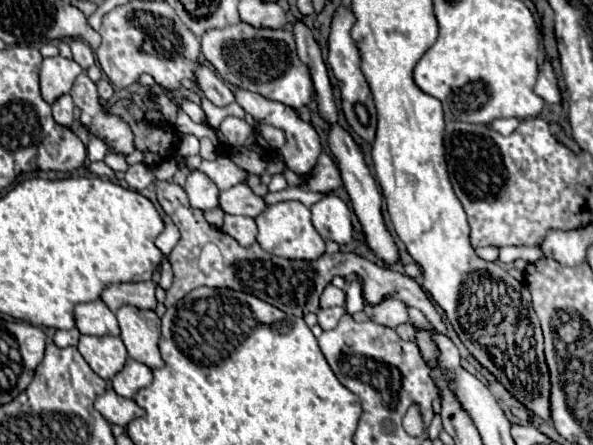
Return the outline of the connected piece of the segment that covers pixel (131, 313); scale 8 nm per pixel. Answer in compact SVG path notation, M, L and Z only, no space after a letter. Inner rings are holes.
M122 305L116 311L116 319L120 325L120 339L124 341L128 355L150 369L162 367L164 361L158 351L160 317L154 311Z

